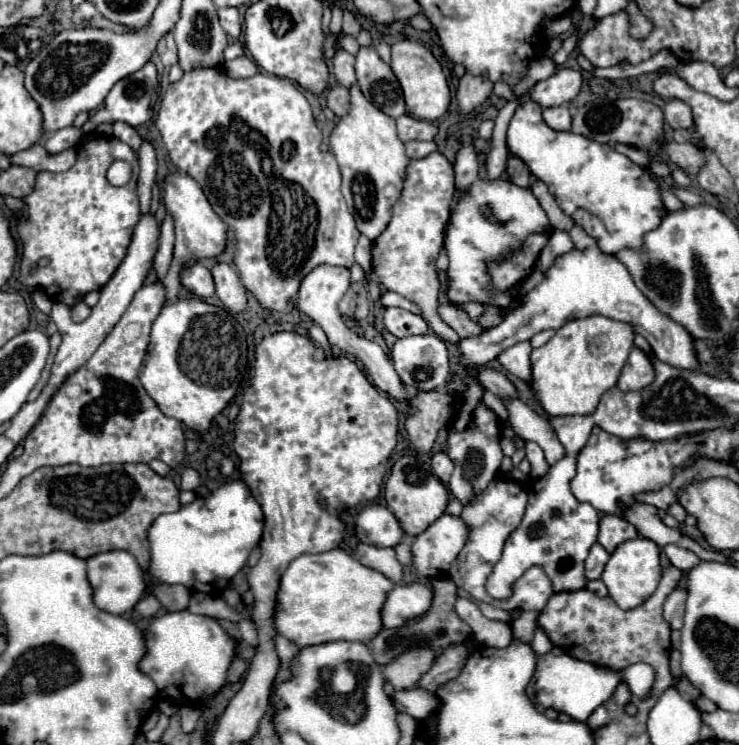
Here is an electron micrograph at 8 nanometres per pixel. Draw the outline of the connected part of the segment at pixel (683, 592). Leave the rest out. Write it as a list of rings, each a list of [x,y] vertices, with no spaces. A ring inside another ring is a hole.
[[[677,587],[665,601],[663,615],[669,621],[671,629],[681,629],[683,625],[683,613],[685,613],[685,599],[687,599],[687,589]]]

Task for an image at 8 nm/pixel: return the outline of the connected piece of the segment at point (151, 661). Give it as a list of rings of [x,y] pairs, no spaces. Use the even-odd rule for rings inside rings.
[[[189,611],[165,613],[163,617],[153,619],[149,629],[145,631],[145,639],[147,639],[147,655],[139,663],[139,669],[155,681],[155,685],[163,697],[173,697],[175,703],[201,701],[201,699],[209,701],[215,693],[219,693],[221,687],[225,685],[227,667],[231,665],[233,653],[237,651],[237,643],[219,627],[219,623],[213,617],[193,615]]]

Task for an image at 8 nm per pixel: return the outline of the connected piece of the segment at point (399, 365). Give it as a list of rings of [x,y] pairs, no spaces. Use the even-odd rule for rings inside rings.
[[[435,333],[397,339],[397,343],[391,349],[391,359],[393,359],[395,371],[399,373],[401,381],[409,387],[419,389],[419,391],[433,391],[433,389],[445,385],[449,379],[449,373],[451,373],[447,347],[445,347],[443,339],[437,337]]]

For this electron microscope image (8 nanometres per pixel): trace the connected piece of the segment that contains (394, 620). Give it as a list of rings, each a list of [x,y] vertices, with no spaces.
[[[427,583],[397,585],[383,607],[383,627],[401,627],[407,621],[423,617],[431,609],[433,591]]]

